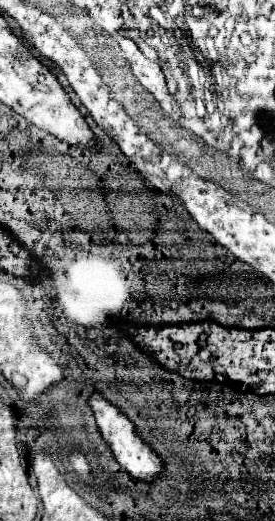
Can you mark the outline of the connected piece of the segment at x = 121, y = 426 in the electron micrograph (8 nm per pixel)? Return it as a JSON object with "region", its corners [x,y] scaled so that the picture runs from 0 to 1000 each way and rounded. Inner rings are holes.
{"region":[[[338,758],[338,762],[324,766],[324,777],[331,777],[331,785],[338,785],[338,797],[345,797],[345,804],[353,804],[353,820],[367,823],[375,843],[396,850],[396,858],[404,858],[418,881],[433,885],[433,893],[440,893],[447,900],[462,900],[484,916],[520,919],[520,923],[549,923],[564,912],[585,908],[585,896],[593,896],[585,881],[556,869],[549,858],[535,858],[535,854],[498,839],[484,812],[476,812],[418,777],[404,777],[396,770],[382,770],[367,758]]]}

